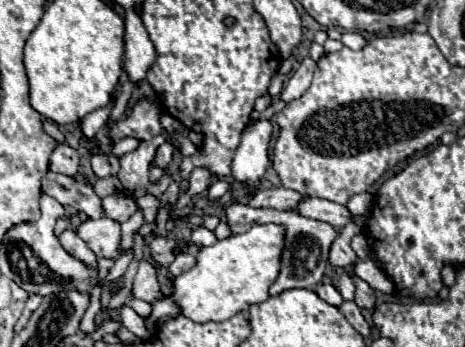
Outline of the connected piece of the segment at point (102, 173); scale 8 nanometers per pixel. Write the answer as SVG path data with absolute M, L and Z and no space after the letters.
M95 155L91 159L91 167L97 177L107 177L107 175L117 175L119 171L119 159L113 155Z

